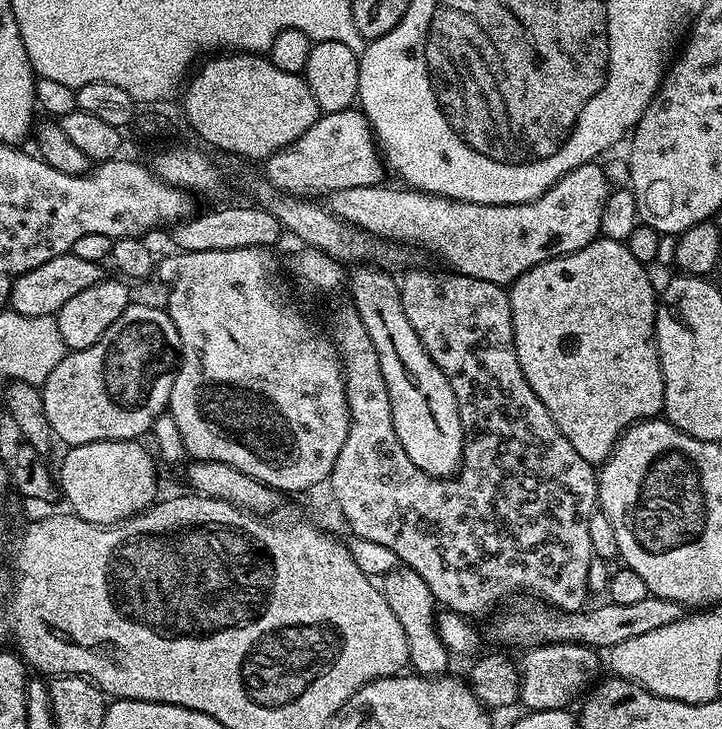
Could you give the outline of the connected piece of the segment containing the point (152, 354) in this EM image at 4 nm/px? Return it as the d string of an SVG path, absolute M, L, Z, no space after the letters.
M129 303L118 322L114 322L94 346L69 351L44 381L42 395L53 437L64 446L140 438L159 416L165 415L179 362L180 335L167 311L152 304Z

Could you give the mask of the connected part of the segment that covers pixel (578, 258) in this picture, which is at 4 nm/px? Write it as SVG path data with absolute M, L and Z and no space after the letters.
M597 238L582 246L582 250L547 260L526 270L526 274L519 276L510 285L508 292L514 326L514 346L518 354L518 362L522 366L522 374L526 374L526 382L530 382L530 390L534 390L542 406L550 410L550 418L554 418L558 430L562 430L566 442L570 442L570 446L574 446L574 450L578 450L578 454L582 454L582 458L586 458L586 462L594 466L603 465L627 428L631 428L633 424L645 418L659 417L664 410L664 375L660 365L660 352L656 349L658 292L657 289L652 289L652 280L648 277L648 272L649 269L640 264L638 258L634 258L634 254L630 254L627 243Z

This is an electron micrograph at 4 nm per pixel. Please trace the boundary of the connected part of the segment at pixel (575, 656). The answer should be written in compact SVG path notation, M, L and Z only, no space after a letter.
M544 644L529 648L518 660L521 705L529 711L556 711L567 709L580 692L597 679L599 653L585 644Z

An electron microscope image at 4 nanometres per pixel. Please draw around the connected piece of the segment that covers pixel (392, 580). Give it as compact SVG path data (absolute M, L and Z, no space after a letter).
M397 566L379 581L378 587L380 593L386 598L386 606L390 606L390 610L394 610L394 618L398 618L398 622L406 634L411 671L421 676L438 676L447 673L450 653L436 629L438 605L430 594L430 586L426 586L426 582L422 582L422 578L413 568Z

